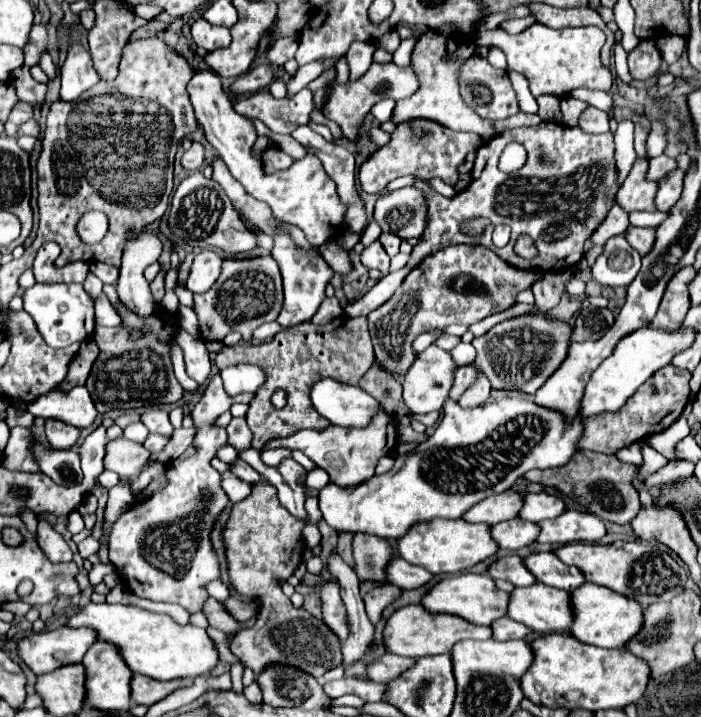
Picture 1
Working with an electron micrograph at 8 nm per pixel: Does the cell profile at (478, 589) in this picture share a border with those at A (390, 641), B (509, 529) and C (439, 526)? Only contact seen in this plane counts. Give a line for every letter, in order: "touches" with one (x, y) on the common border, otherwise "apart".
A: touches (452, 614)
B: apart
C: touches (459, 572)

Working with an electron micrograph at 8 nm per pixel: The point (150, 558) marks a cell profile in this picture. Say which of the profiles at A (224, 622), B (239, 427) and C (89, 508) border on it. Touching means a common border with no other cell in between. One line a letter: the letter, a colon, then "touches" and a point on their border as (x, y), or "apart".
A: touches (203, 604)
B: touches (226, 435)
C: apart

